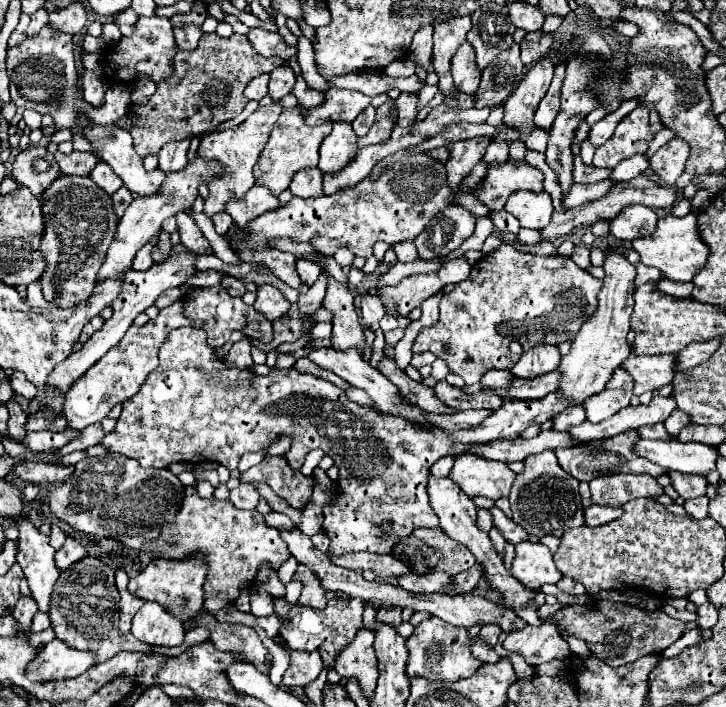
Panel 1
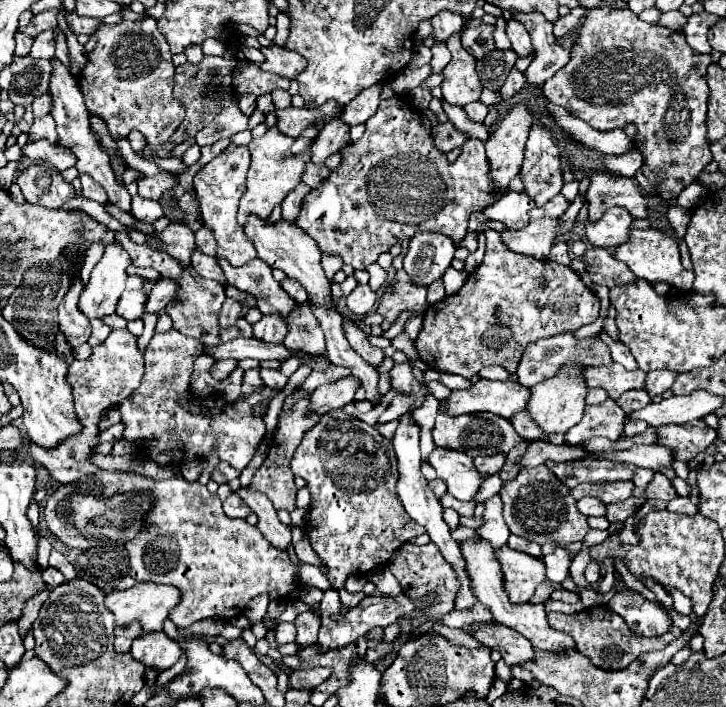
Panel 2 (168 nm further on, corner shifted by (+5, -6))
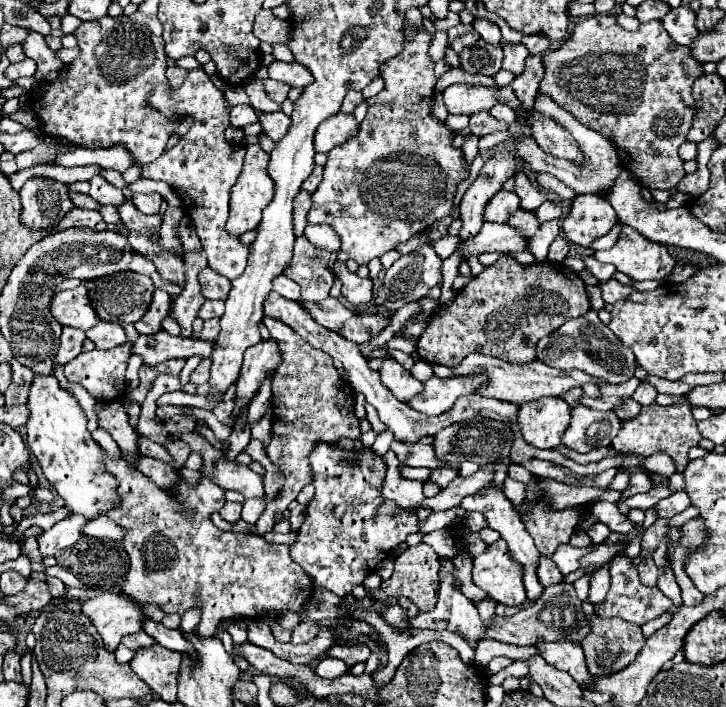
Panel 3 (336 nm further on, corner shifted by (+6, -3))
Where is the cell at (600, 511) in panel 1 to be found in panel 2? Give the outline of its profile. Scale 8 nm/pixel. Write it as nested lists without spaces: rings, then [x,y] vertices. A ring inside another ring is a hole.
[[[631,497],[631,499],[623,501],[623,503],[611,503],[611,505],[607,505],[605,517],[607,517],[609,523],[625,521],[625,519],[627,519],[639,505],[643,505],[643,503],[645,503],[645,499],[639,499],[639,497]]]

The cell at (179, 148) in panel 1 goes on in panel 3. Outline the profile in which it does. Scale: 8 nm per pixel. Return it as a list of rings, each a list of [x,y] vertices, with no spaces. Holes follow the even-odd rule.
[[[152,192],[152,194],[132,194],[132,202],[134,202],[134,206],[142,214],[158,214],[160,200],[162,200],[162,196],[158,192]]]

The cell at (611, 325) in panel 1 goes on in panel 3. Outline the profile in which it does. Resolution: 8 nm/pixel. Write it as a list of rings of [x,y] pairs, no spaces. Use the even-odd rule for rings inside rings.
[[[538,398],[518,410],[520,432],[534,448],[556,448],[568,422],[570,406],[562,398]]]

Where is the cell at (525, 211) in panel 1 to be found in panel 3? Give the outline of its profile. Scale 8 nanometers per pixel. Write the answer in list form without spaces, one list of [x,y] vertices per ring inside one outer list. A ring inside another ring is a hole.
[[[508,190],[496,192],[496,196],[490,198],[490,204],[486,204],[484,222],[506,222],[510,214],[514,214],[520,206],[518,196]]]

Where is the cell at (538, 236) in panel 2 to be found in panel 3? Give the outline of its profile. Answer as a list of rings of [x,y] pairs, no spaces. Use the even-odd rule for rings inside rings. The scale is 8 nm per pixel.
[[[486,222],[474,238],[468,238],[462,242],[462,260],[468,260],[470,256],[480,256],[486,252],[518,252],[526,250],[526,238],[520,236],[520,230],[508,226],[508,224],[494,224]]]

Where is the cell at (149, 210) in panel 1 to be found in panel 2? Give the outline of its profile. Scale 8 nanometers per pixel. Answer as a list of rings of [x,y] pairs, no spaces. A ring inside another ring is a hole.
[[[109,243],[101,261],[95,265],[81,297],[79,309],[89,319],[101,319],[105,315],[115,313],[119,295],[125,289],[127,267],[131,265],[131,257],[119,243]]]

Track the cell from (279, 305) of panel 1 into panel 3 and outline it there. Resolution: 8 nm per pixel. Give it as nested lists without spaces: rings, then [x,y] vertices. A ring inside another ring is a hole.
[[[276,340],[260,342],[254,348],[248,348],[244,352],[242,372],[240,372],[240,378],[236,382],[236,396],[234,396],[236,406],[232,410],[232,418],[234,420],[244,414],[244,410],[250,404],[250,400],[260,390],[262,382],[276,372],[280,360],[282,358],[280,358],[280,350],[278,350],[278,342]]]

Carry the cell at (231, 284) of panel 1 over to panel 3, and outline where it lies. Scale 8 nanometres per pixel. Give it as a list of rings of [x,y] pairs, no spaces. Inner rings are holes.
[[[220,318],[206,320],[202,332],[192,334],[192,338],[200,338],[200,340],[216,340],[216,336],[218,336],[218,332],[220,332],[220,324],[218,324],[218,322],[220,322]]]

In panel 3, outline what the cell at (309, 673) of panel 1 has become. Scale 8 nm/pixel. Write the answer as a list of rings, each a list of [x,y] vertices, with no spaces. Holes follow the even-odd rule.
[[[324,658],[320,664],[318,664],[318,668],[316,668],[316,672],[322,676],[322,678],[338,678],[338,676],[342,676],[342,674],[346,674],[348,672],[348,666],[342,662],[342,660],[336,660],[336,658]]]

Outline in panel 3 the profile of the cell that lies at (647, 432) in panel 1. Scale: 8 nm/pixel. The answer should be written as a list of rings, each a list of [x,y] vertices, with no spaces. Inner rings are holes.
[[[626,398],[626,400],[620,402],[620,406],[614,406],[612,410],[616,412],[618,418],[626,420],[626,418],[634,418],[634,416],[638,416],[640,408],[642,408],[642,406],[638,406],[638,402],[634,402],[632,398]]]

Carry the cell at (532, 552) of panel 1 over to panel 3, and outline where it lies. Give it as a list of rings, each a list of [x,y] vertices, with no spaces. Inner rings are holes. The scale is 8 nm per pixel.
[[[504,540],[494,542],[486,552],[474,558],[472,580],[500,604],[520,606],[526,602],[522,570],[508,558]]]

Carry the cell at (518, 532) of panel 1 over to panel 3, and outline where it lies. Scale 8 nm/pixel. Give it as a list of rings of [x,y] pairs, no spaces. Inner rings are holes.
[[[546,556],[540,558],[538,578],[540,578],[540,584],[542,584],[542,586],[552,586],[552,584],[560,584],[560,582],[564,582],[564,576],[558,572],[556,564],[554,564],[550,558],[546,558]]]

